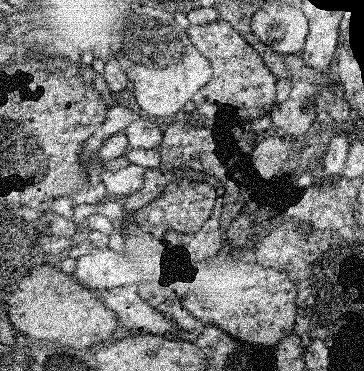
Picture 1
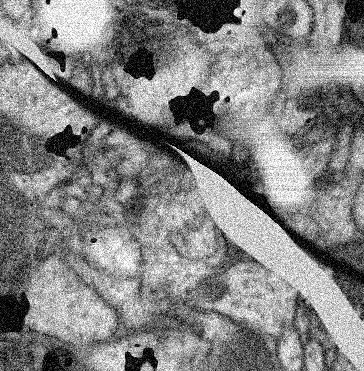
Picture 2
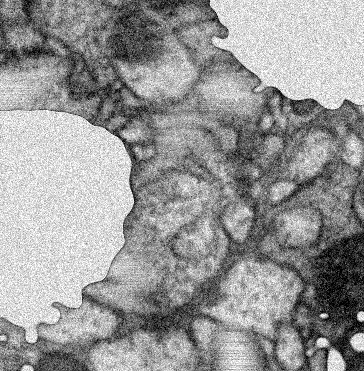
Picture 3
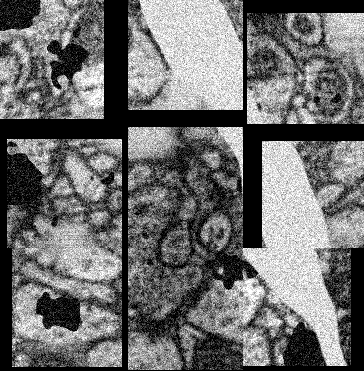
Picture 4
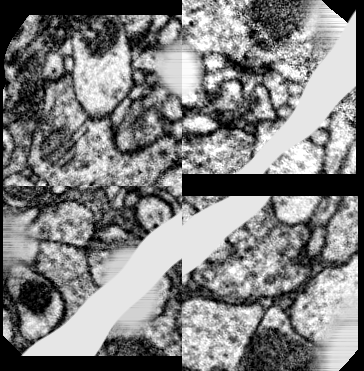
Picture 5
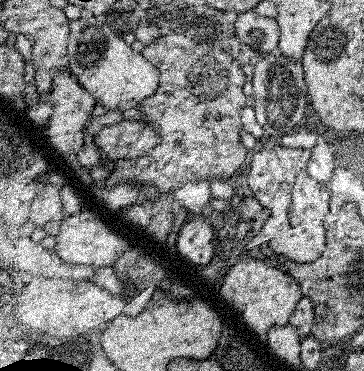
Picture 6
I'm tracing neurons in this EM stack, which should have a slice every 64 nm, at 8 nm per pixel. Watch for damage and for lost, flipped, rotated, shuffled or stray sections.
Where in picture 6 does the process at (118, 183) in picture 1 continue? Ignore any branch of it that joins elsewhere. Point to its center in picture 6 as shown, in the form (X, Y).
(73, 109)

